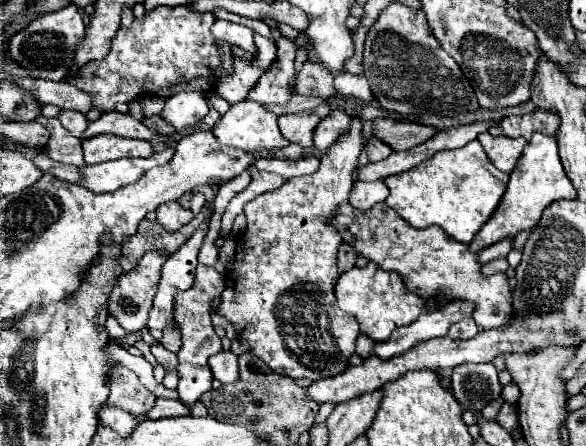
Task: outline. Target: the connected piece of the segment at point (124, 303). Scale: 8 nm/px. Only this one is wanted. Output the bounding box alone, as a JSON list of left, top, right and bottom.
[109,253,167,333]

